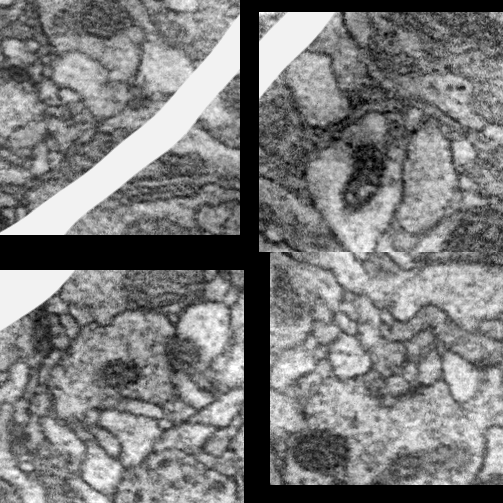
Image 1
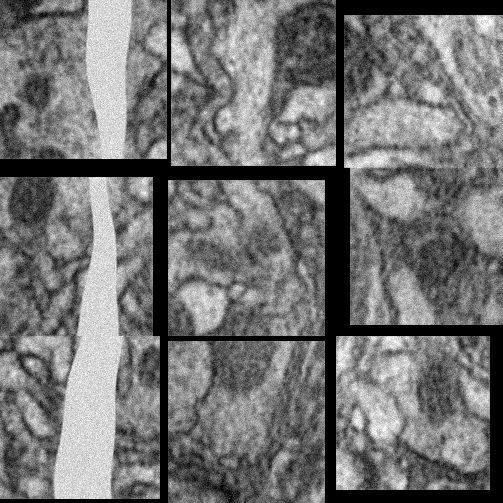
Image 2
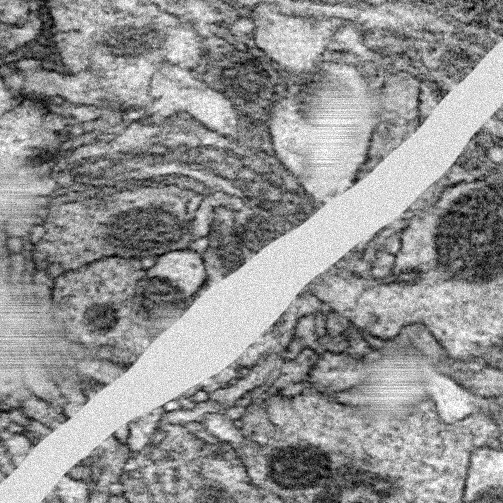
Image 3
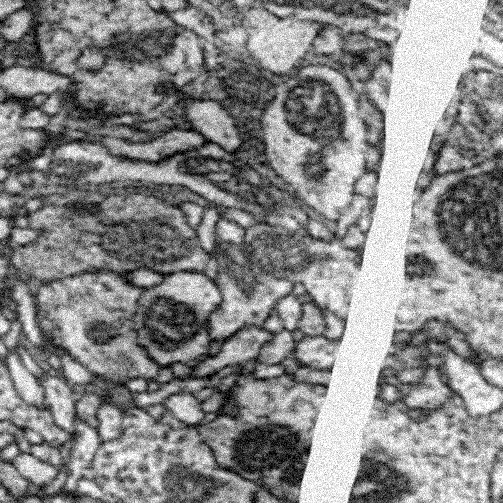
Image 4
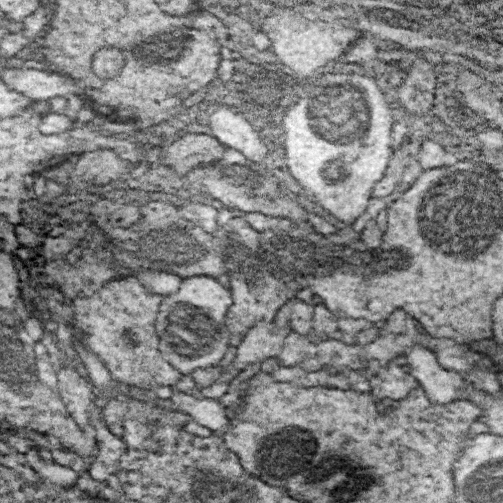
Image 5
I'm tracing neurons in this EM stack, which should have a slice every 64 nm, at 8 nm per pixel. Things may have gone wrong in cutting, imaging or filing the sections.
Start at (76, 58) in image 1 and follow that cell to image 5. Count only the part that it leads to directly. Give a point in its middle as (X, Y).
(38, 85)

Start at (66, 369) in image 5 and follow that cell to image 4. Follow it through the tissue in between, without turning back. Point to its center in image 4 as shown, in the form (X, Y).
(58, 396)

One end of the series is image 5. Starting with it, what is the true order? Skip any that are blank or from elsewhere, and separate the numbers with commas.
5, 4, 3, 2, 1

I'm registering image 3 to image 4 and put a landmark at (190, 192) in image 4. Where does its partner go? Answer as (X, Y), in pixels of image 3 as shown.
(191, 180)

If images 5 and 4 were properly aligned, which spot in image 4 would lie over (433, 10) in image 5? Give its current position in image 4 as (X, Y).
(399, 1)

